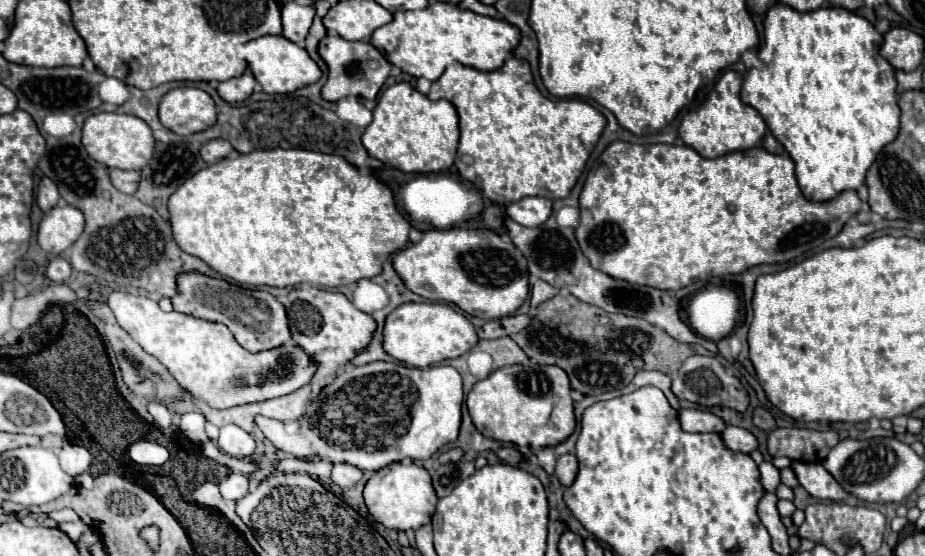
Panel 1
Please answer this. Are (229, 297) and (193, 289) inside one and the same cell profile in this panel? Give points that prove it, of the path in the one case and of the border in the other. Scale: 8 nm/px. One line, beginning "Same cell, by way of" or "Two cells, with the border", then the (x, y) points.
Same cell, by way of (211, 292)

